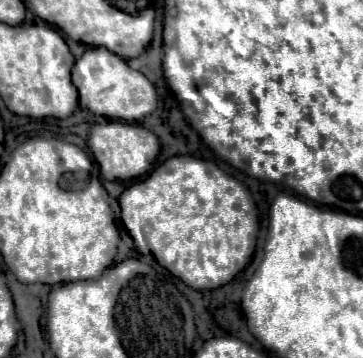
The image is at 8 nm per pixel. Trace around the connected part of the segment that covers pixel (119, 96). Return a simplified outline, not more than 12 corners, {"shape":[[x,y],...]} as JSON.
{"shape":[[104,47],[72,67],[80,107],[140,121],[156,89]]}

